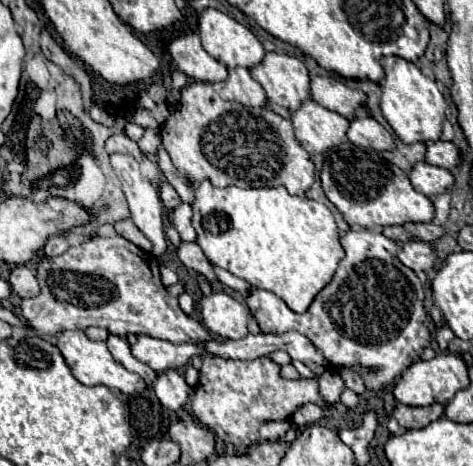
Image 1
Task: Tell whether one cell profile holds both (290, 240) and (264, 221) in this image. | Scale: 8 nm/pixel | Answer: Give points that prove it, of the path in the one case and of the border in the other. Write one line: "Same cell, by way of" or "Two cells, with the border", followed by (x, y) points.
Same cell, by way of (280, 227)

